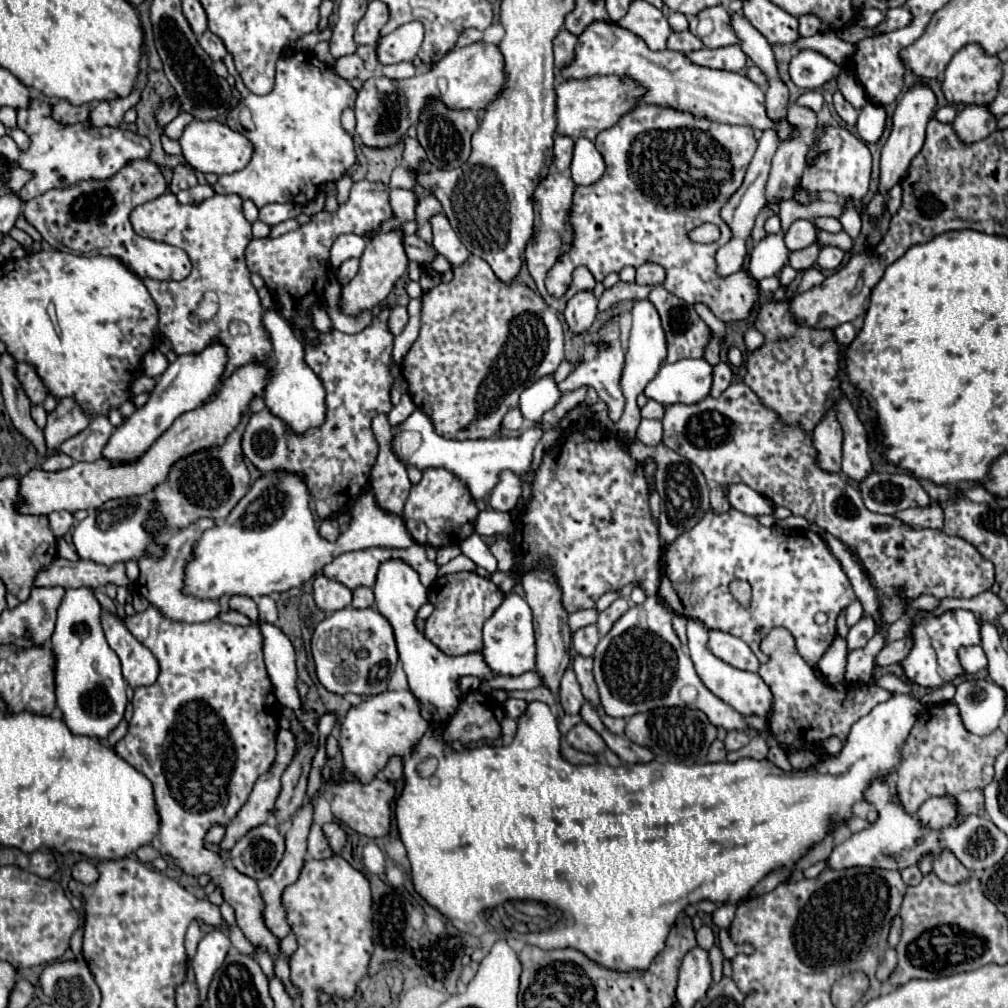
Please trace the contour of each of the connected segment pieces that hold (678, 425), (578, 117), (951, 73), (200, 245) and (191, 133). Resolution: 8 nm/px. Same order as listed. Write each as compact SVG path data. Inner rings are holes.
M732 382L720 398L706 396L704 400L696 404L670 404L664 410L662 418L664 438L662 442L678 452L680 456L688 458L692 464L696 464L708 482L726 486L726 484L738 484L744 482L752 490L760 492L768 500L774 502L774 506L784 506L792 510L794 516L806 518L810 524L816 524L842 540L854 554L860 558L864 570L874 580L878 600L880 600L880 620L878 620L878 634L874 640L870 640L864 648L858 648L856 652L850 652L848 656L848 668L846 668L846 682L848 684L868 684L872 678L874 668L874 656L882 648L884 640L880 636L888 630L890 624L894 624L908 608L910 602L922 594L932 594L936 598L974 598L984 590L990 590L994 584L994 566L990 560L986 560L972 544L968 544L964 538L948 536L942 530L932 528L912 528L904 524L896 516L884 516L876 512L868 512L864 506L858 488L850 486L844 476L840 474L828 474L820 470L816 462L816 450L812 448L812 436L802 432L796 426L784 426L778 416L768 410L758 396L744 384L744 382Z
M594 76L588 80L564 80L556 82L556 134L578 140L580 136L594 140L598 132L610 128L630 108L638 106L644 88L632 80L620 80L618 76Z
M966 44L962 50L954 54L950 64L946 66L944 78L944 94L952 104L990 104L996 98L998 82L1002 78L1002 62L998 56L990 56L984 52L980 44Z
M166 192L156 200L134 208L130 212L130 222L136 234L178 246L192 262L192 272L180 282L158 282L150 278L144 280L150 296L158 304L158 330L172 342L176 354L194 354L210 342L220 340L228 348L228 364L222 378L228 378L236 368L248 362L270 358L274 348L268 330L262 324L264 308L256 288L250 282L250 272L244 260L244 248L252 240L252 226L242 214L240 196L216 194L198 204L180 204L172 192ZM208 290L218 294L218 312L212 320L198 324L192 320L192 316L196 314L196 308Z
M192 120L180 138L180 146L182 146L182 154L186 162L194 170L200 170L204 174L206 172L214 172L218 176L232 174L232 172L242 170L252 158L252 142L240 132L234 132L226 124L220 124L216 120L208 120L208 122Z

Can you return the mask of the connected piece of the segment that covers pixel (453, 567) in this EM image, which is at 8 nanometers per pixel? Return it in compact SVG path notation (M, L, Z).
M460 554L446 565L439 567L438 577L461 571L474 571L475 569L476 564L468 557L464 556L464 554Z

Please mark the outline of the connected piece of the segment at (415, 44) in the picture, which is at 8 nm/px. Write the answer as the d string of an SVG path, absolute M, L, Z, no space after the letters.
M418 20L402 24L392 34L378 40L376 54L380 64L398 64L404 60L412 60L418 54L422 40L424 26Z

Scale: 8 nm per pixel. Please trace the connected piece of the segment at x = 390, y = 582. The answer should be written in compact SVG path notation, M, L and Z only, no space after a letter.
M386 560L378 568L376 576L376 610L390 622L394 630L394 640L398 648L398 656L404 664L404 672L408 676L410 692L430 708L432 722L444 724L456 712L460 702L460 688L456 682L460 676L480 676L480 680L488 680L492 672L488 672L488 664L484 664L482 652L470 652L468 656L446 656L436 648L422 632L416 630L414 618L422 604L428 602L428 590L422 586L418 572L404 560Z

